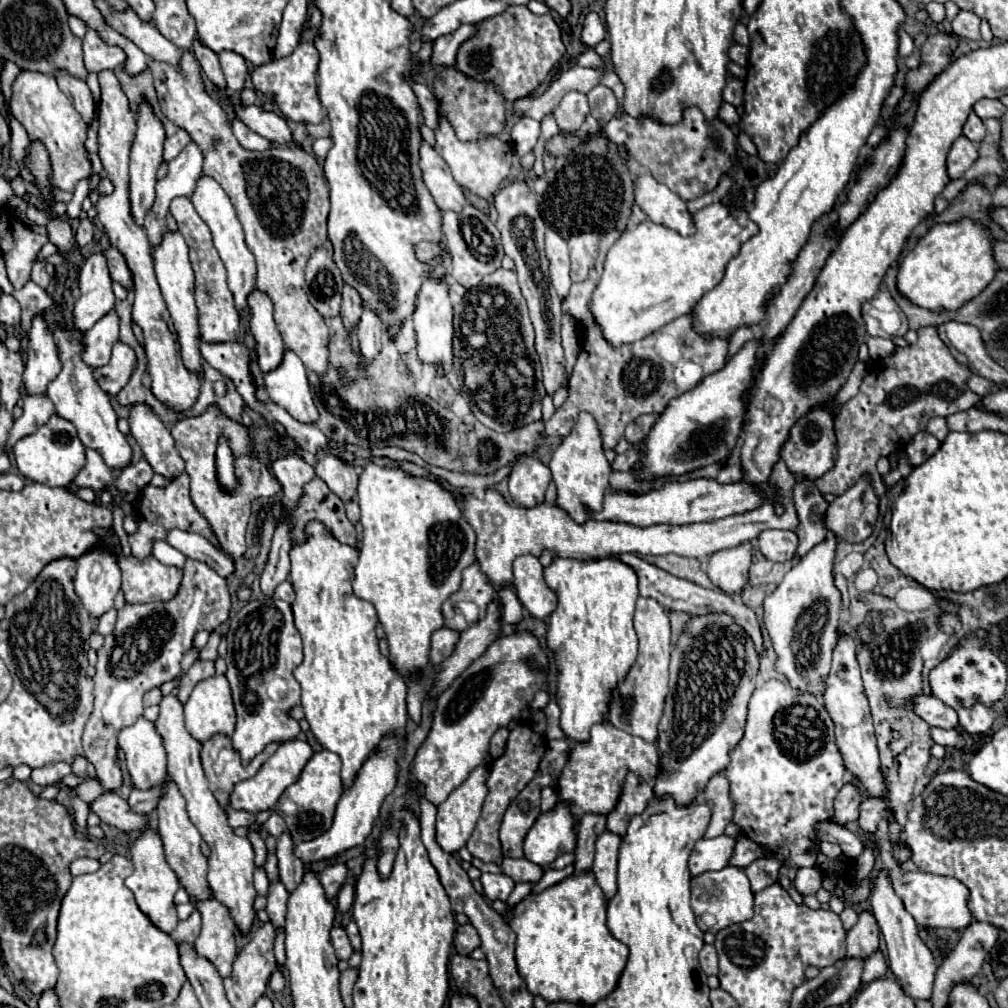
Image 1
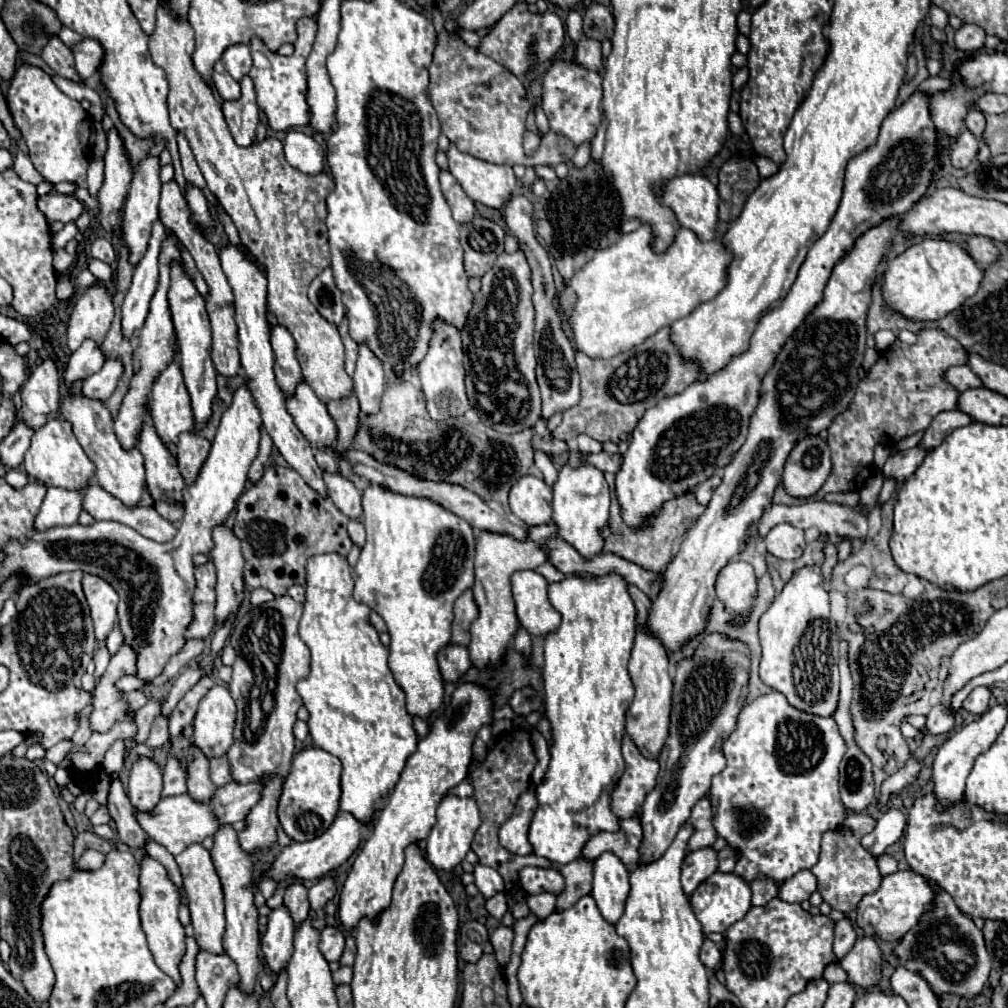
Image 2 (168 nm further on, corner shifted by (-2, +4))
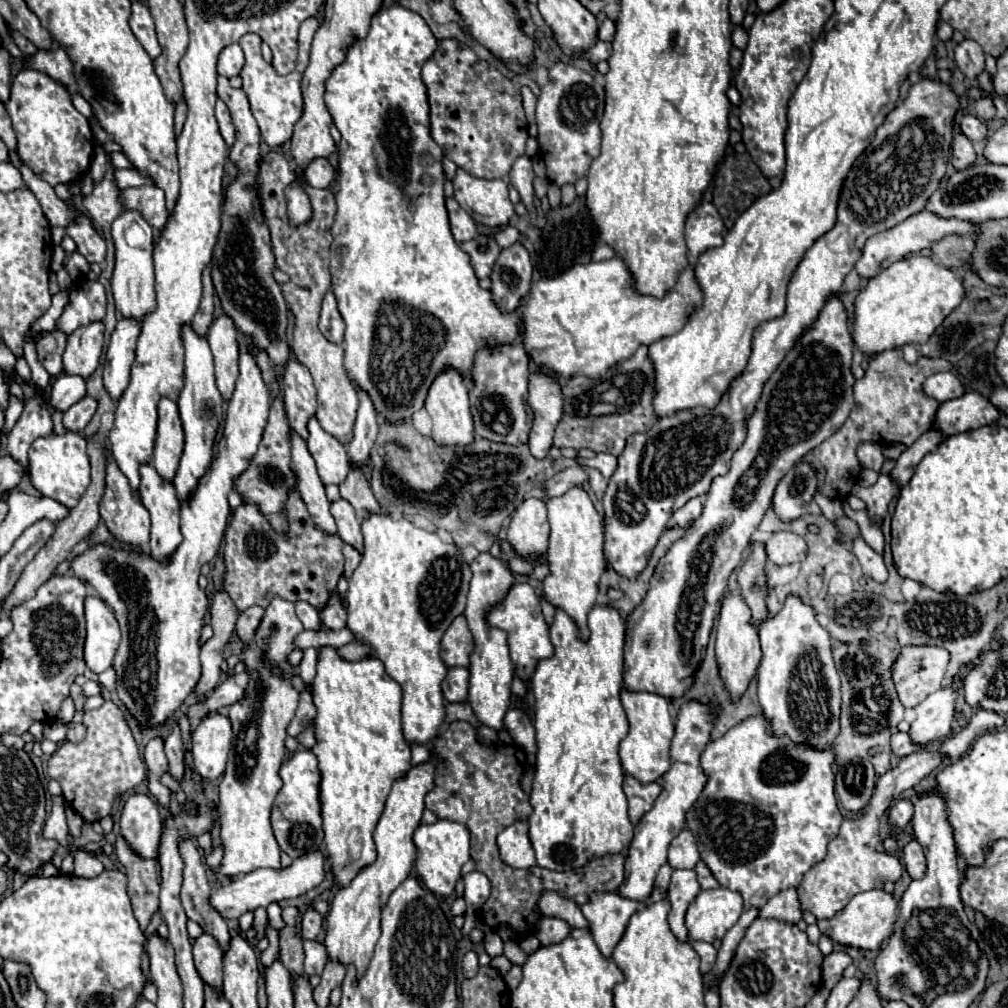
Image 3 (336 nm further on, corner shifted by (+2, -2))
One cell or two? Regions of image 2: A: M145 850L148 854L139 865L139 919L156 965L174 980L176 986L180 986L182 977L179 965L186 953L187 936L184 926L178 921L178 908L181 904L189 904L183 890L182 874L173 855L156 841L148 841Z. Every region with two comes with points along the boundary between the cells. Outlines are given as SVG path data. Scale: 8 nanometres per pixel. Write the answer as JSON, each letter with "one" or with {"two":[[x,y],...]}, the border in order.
{"A":{"two":[[147,856],[151,856],[165,869],[169,880],[175,886],[181,903]]}}

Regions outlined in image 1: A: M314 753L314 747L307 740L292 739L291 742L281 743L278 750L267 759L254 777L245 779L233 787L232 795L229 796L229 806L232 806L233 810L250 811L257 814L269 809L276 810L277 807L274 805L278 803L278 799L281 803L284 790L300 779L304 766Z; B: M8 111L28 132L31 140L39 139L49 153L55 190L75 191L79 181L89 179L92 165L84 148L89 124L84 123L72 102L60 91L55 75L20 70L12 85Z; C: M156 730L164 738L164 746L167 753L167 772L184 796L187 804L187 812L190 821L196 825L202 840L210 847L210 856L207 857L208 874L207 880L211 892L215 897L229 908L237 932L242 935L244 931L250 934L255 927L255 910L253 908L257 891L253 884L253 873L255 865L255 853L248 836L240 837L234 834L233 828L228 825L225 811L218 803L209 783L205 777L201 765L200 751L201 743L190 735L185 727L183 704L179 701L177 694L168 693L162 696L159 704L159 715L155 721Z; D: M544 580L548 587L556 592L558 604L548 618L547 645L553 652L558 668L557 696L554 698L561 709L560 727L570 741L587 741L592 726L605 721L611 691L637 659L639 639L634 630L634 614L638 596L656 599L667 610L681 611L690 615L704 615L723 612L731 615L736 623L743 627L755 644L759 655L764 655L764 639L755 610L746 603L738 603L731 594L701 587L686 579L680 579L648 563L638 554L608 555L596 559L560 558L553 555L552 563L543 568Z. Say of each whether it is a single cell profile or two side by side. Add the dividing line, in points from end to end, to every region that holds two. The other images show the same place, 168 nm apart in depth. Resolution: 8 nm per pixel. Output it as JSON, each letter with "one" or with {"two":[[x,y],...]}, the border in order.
{"A":"one","B":"one","C":"one","D":{"two":[[616,556],[635,572],[640,595]]}}

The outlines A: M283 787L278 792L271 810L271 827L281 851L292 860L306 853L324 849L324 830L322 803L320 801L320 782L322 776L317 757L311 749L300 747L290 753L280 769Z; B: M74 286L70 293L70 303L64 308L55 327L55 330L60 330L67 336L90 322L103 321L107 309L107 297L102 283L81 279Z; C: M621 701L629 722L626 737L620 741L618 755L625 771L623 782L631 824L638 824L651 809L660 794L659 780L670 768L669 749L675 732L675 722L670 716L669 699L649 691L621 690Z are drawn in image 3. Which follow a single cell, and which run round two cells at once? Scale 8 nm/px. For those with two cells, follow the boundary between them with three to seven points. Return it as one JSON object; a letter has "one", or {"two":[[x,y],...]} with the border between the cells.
{"A":"one","B":"one","C":{"two":[[625,774],[631,774],[645,783],[653,780],[658,782]]}}

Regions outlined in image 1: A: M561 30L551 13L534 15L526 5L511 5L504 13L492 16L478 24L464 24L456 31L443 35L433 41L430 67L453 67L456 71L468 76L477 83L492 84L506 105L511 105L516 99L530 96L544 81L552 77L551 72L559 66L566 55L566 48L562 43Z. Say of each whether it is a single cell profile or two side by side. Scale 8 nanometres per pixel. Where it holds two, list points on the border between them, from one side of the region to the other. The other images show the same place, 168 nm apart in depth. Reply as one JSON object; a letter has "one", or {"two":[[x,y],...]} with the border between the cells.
{"A":{"two":[[475,24],[475,32],[459,45],[455,53],[453,65]]}}

